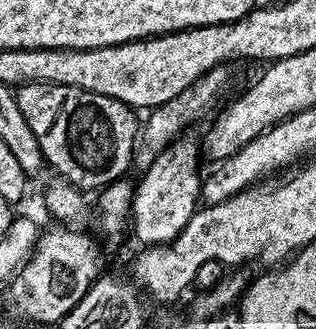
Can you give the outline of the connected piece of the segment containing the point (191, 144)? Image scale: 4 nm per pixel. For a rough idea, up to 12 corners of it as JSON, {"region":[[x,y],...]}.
{"region":[[183,134],[134,184],[142,246],[176,239],[200,208],[200,140]]}

